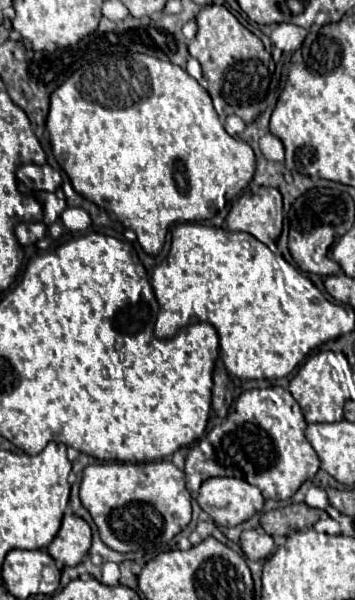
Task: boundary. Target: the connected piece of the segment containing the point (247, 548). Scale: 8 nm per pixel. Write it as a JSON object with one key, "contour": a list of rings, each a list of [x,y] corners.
{"contour":[[[248,529],[248,531],[242,531],[242,537],[240,537],[240,547],[244,551],[244,555],[250,559],[250,561],[262,561],[266,559],[274,549],[274,539],[260,531],[260,529]]]}

